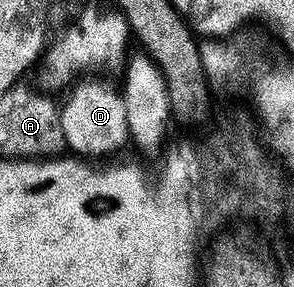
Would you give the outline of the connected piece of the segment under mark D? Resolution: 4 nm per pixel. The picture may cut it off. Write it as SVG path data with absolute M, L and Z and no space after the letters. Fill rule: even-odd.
M80 78L67 89L64 104L59 105L62 134L66 134L67 151L80 158L112 158L130 137L126 126L126 102L123 91L108 78Z

